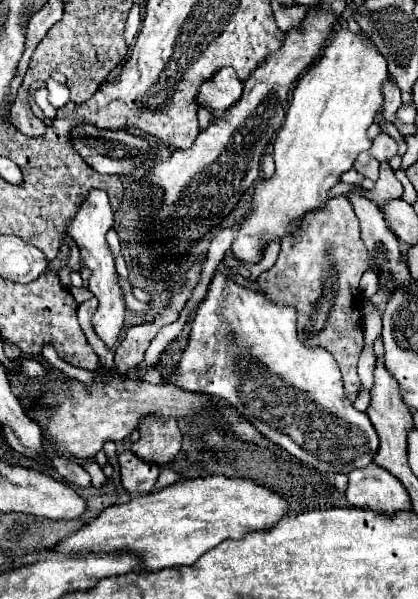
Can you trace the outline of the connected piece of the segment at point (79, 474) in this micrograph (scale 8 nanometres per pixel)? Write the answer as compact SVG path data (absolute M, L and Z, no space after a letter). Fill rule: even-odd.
M52 456L54 468L58 468L58 474L66 480L66 484L74 484L78 488L90 488L90 474L74 460L68 460L66 456Z

